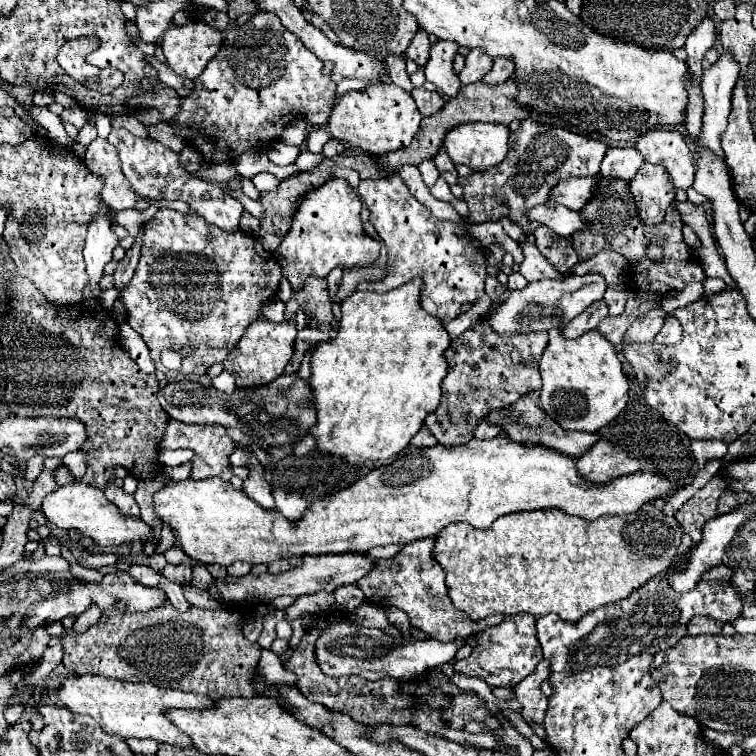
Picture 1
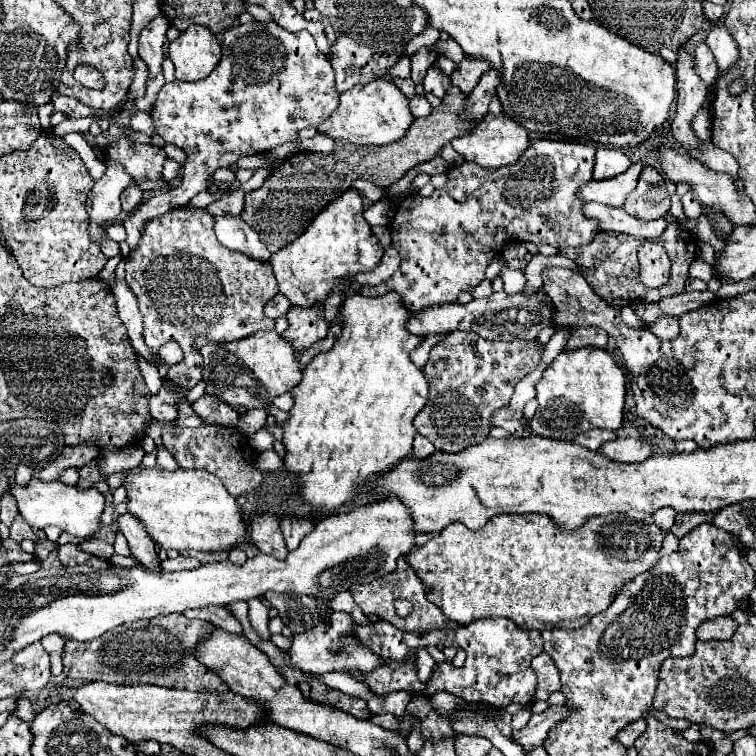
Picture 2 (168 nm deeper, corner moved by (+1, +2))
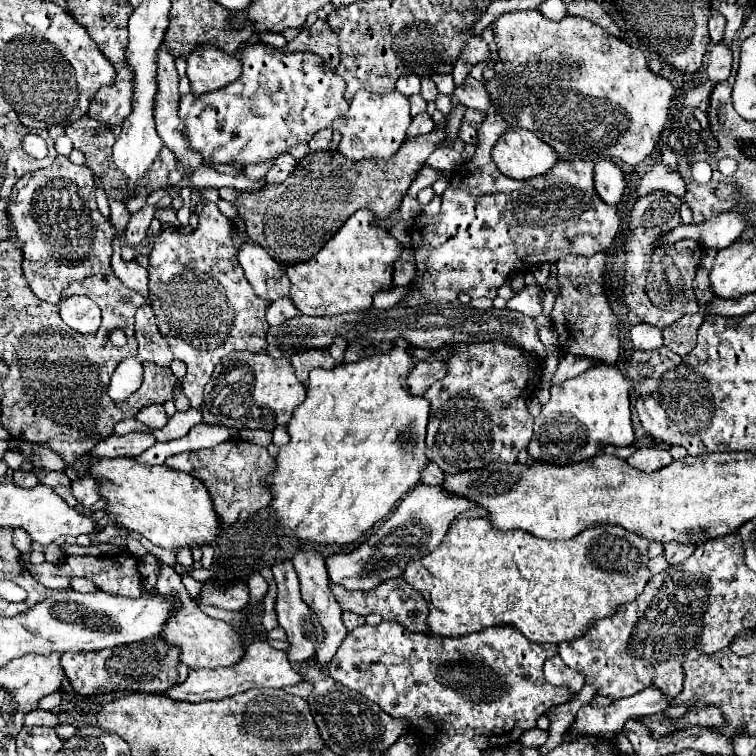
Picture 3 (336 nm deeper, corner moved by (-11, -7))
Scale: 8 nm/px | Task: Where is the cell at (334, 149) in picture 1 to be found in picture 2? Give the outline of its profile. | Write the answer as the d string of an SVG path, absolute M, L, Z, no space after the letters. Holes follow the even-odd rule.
M316 134L310 140L302 140L300 148L306 152L320 152L320 154L332 154L334 152L334 140L328 138L326 134Z

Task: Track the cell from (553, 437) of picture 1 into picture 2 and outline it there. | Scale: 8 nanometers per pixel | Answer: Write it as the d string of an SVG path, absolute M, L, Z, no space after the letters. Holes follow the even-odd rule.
M590 430L586 434L578 434L572 442L576 442L576 444L596 452L604 442L614 440L614 438L616 438L616 432L610 432L610 430Z

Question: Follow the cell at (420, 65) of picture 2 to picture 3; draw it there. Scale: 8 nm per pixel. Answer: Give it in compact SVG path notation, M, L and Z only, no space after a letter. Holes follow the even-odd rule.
M424 77L422 79L422 91L420 91L420 97L424 101L436 101L436 95L438 95L438 89L434 85L434 81L430 77Z

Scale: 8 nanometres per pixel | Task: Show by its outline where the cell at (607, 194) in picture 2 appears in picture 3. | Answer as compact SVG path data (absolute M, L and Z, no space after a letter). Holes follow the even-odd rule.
M664 163L660 165L654 165L646 177L640 181L640 187L638 187L638 197L640 195L650 195L652 191L670 191L674 193L676 197L682 197L684 191L686 191L686 183L680 175L678 169L670 169L666 167Z

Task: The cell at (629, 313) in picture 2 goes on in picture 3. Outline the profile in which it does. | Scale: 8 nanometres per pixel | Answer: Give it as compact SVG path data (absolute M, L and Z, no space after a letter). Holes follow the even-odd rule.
M638 323L632 327L630 335L632 335L632 345L638 351L652 351L658 349L662 345L662 331L658 331L656 335L656 327L648 325L648 323Z

